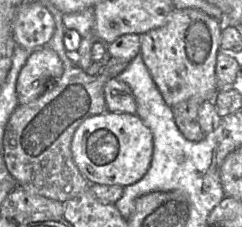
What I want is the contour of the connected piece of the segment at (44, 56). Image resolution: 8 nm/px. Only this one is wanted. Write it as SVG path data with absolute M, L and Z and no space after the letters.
M44 46L31 51L18 75L18 103L31 103L47 90L55 88L65 70L60 57L51 48Z

